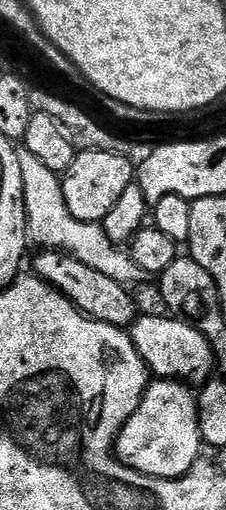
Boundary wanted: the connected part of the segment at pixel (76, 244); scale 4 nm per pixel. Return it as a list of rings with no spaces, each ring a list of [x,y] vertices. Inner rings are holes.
[[[20,148],[17,149],[16,155],[18,168],[22,168],[23,202],[27,212],[29,239],[33,245],[38,244],[39,249],[57,250],[67,257],[89,265],[110,280],[116,280],[127,286],[155,281],[156,276],[139,267],[127,249],[119,248],[117,243],[109,240],[99,223],[78,221],[74,220],[74,216],[70,216],[65,197],[62,196],[61,175],[46,168],[46,164],[42,164],[42,160],[34,156],[34,152]]]

